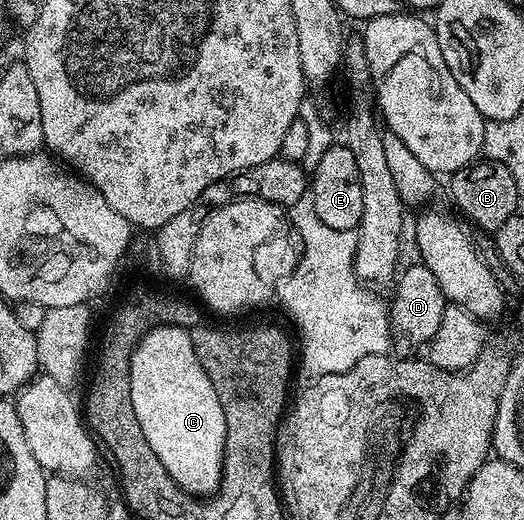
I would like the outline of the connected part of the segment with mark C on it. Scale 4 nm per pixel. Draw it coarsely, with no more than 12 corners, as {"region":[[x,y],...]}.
{"region":[[157,326],[128,358],[131,405],[184,491],[221,483],[225,425],[193,336]]}

